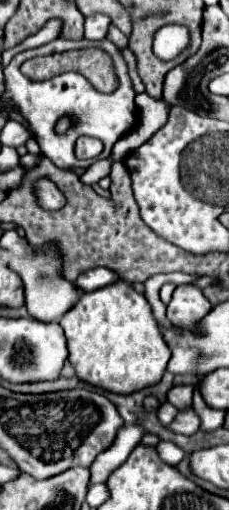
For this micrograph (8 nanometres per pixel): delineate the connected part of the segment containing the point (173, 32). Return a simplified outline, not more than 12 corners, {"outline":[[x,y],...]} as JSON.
{"outline":[[164,25],[154,37],[154,55],[176,59],[190,47],[184,25]]}

